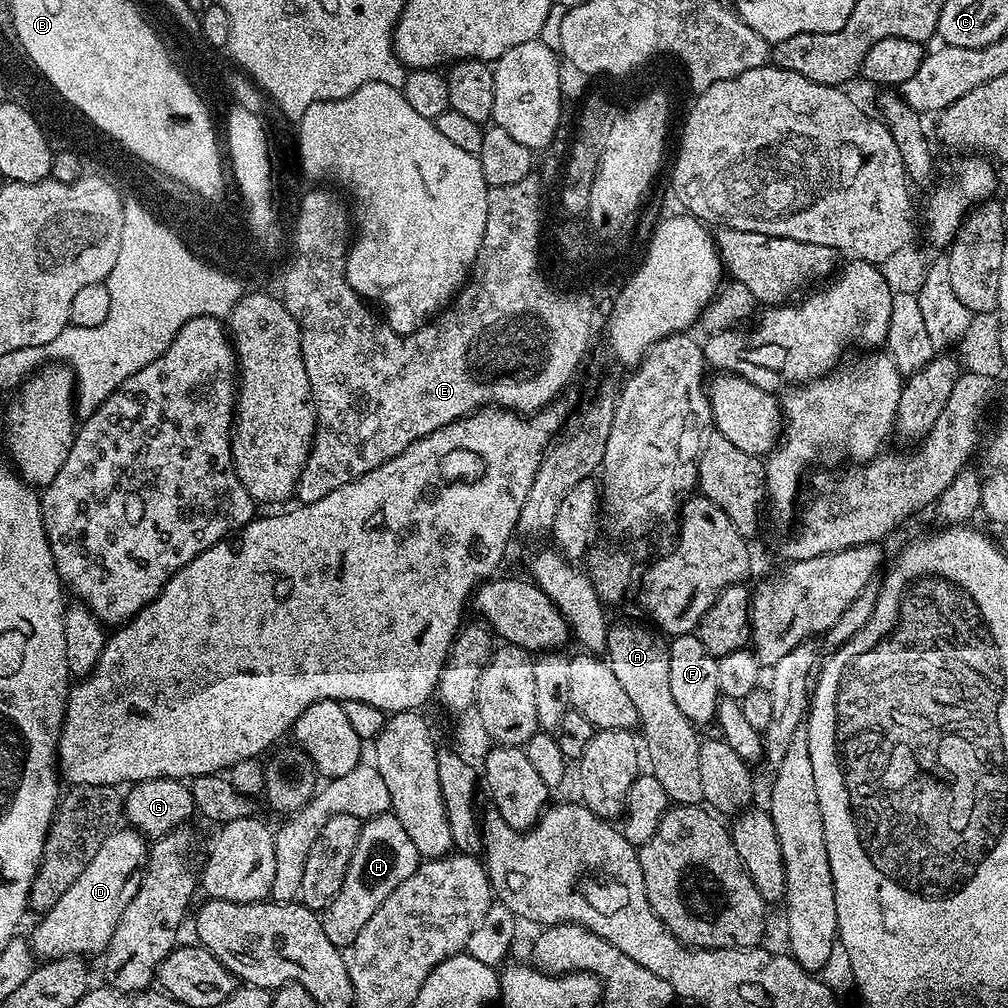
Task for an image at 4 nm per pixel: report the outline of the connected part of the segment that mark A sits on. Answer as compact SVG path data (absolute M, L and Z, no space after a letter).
M613 623L608 630L606 659L614 678L618 678L630 702L634 702L634 710L638 710L638 728L644 731L642 748L646 753L647 767L648 764L652 767L649 768L650 774L658 778L673 805L699 805L704 799L702 777L698 771L701 737L696 736L697 725L692 724L674 703L670 691L669 641L645 624Z

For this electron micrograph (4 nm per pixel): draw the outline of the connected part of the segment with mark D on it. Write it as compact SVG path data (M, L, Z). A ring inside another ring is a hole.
M131 826L117 827L98 846L98 854L90 858L90 866L78 874L74 886L54 902L49 912L39 917L40 925L30 935L30 947L37 957L56 960L60 956L88 958L91 952L103 953L114 934L114 926L122 918L122 910L130 906L130 898L138 894L140 875L148 860L145 837Z

